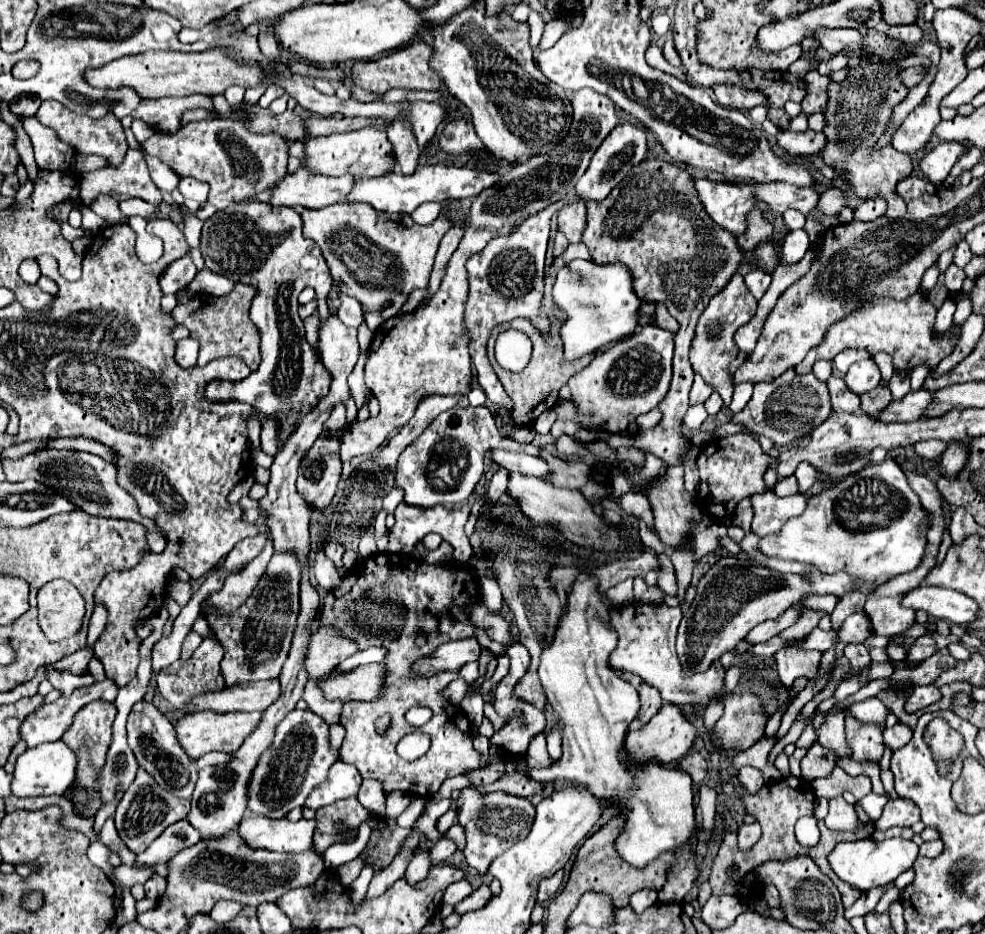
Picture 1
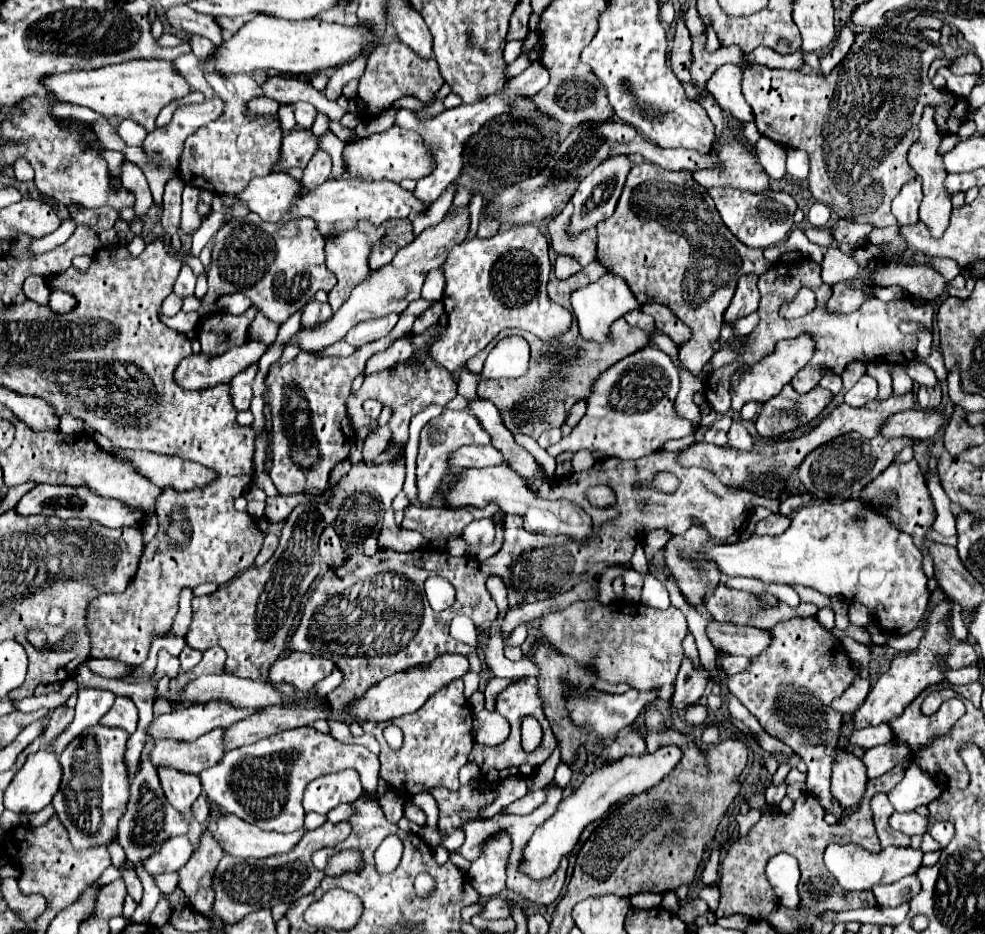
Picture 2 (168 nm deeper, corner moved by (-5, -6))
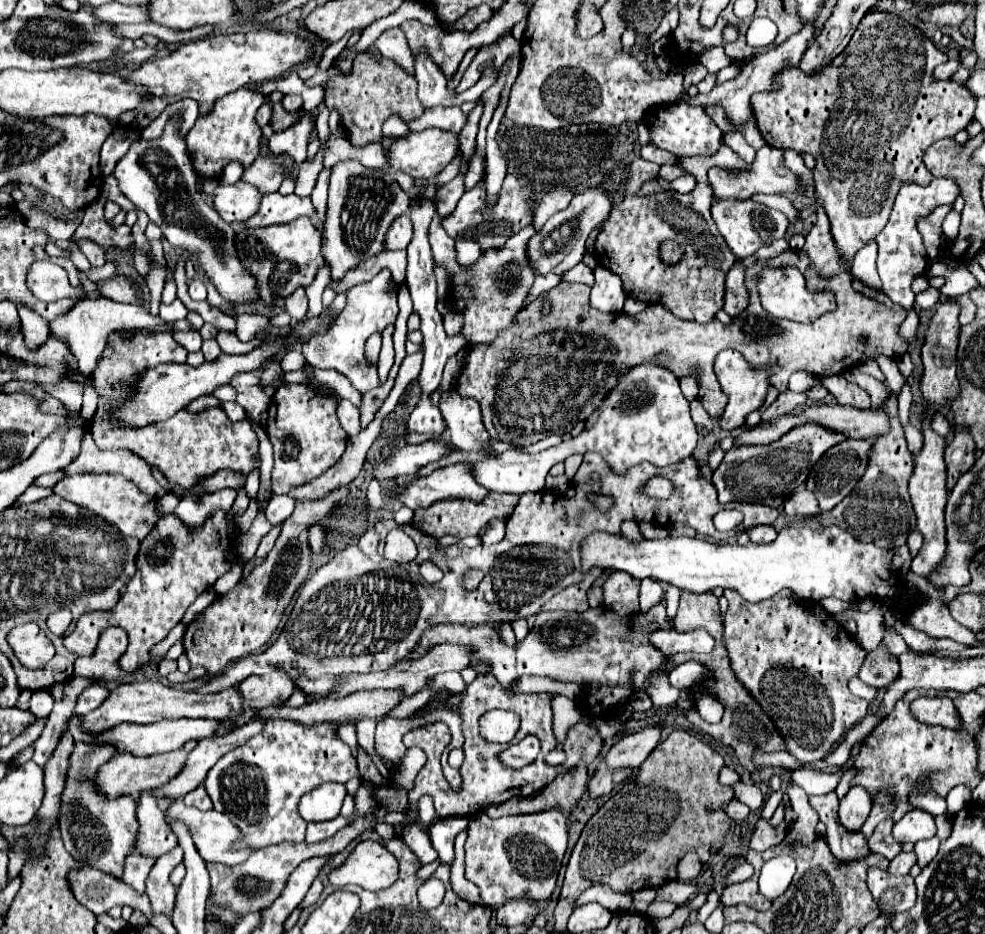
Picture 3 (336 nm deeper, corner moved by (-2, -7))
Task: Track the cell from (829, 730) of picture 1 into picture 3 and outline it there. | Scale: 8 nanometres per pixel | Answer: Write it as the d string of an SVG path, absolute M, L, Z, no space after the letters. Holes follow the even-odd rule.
M851 787L839 803L839 821L847 831L861 831L865 817L869 817L871 799L863 787Z

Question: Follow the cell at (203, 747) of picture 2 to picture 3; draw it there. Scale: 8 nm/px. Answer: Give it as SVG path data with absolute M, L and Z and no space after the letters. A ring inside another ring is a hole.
M187 741L183 747L169 751L169 753L161 753L161 755L151 755L151 757L133 757L129 753L119 753L113 757L113 761L107 761L105 765L101 765L101 769L97 769L97 775L93 777L95 789L107 797L107 799L115 799L121 795L139 795L143 791L149 789L157 789L161 785L165 785L165 781L173 779L185 765L185 759L189 755L189 751L197 745L197 741Z

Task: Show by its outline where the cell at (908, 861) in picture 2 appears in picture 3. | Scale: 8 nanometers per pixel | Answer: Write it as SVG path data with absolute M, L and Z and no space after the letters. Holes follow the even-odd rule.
M903 851L889 863L889 873L891 875L907 875L909 869L915 865L915 861L917 861L917 857L915 857L913 851L911 853Z

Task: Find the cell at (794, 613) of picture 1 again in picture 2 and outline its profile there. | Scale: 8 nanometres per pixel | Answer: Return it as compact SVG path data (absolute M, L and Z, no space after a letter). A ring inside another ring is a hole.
M710 622L708 624L708 638L714 646L726 650L726 654L738 654L738 656L758 656L762 654L770 642L772 636L768 630L752 628L752 626L736 626L736 624L722 624L722 622Z

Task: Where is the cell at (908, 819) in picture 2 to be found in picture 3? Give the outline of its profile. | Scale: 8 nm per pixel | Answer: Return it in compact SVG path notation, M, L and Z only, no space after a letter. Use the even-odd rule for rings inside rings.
M923 809L909 811L899 823L893 825L893 837L899 843L907 843L907 841L917 843L921 839L931 839L933 835L935 835L933 815Z

